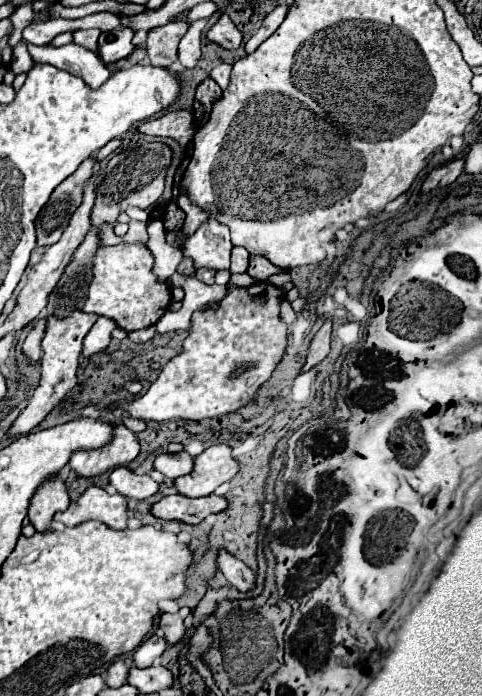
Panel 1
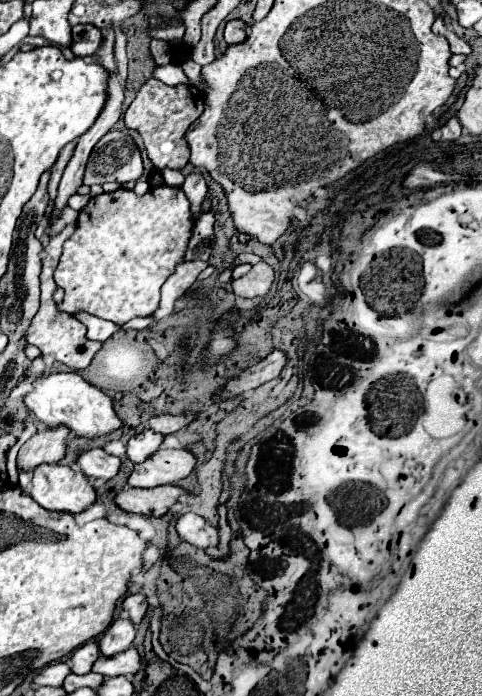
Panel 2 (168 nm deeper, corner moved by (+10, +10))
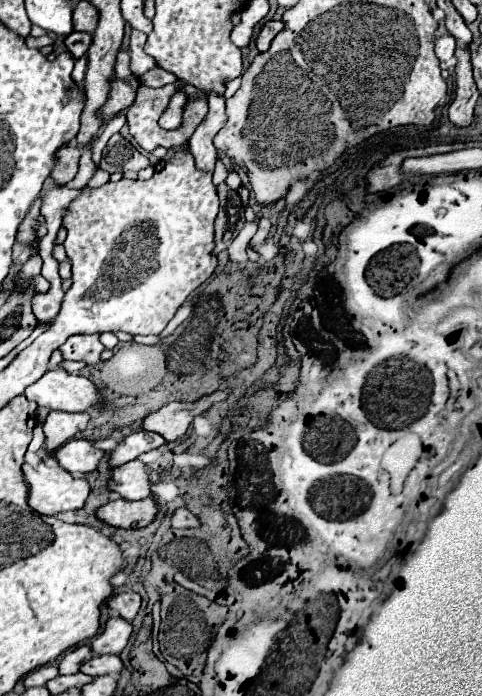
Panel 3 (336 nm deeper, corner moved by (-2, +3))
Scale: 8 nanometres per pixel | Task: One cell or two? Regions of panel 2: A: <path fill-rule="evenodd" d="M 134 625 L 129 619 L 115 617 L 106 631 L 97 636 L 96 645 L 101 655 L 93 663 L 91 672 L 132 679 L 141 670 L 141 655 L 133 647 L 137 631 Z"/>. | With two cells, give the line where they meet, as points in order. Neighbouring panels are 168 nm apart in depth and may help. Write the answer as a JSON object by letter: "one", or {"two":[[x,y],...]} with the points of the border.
{"A":{"two":[[132,647],[113,654],[100,655]]}}

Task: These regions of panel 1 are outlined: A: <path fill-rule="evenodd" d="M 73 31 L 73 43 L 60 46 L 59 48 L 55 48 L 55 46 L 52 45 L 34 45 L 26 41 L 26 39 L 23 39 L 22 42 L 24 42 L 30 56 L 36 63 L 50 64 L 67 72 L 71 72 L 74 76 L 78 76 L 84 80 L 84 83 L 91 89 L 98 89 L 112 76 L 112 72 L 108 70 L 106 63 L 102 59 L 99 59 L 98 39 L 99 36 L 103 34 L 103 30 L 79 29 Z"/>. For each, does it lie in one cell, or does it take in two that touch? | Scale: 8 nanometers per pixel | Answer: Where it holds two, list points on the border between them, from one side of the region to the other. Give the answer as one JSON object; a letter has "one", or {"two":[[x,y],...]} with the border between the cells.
{"A":{"two":[[72,43],[82,45],[87,50],[93,51],[98,55]]}}

